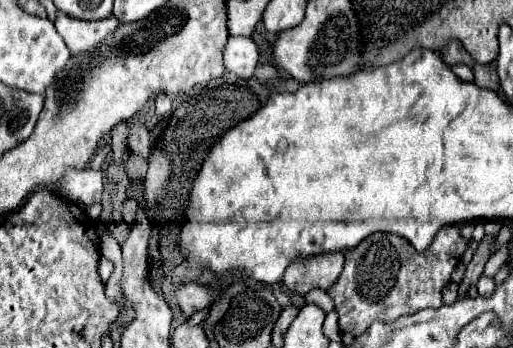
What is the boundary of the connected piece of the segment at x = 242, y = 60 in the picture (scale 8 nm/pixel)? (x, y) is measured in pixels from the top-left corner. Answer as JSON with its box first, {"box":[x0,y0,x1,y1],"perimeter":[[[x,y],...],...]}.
{"box":[223,35,259,79],"perimeter":[[[229,35],[227,45],[225,45],[225,57],[223,57],[227,71],[231,71],[243,79],[249,79],[249,77],[253,77],[253,69],[255,69],[257,61],[259,61],[259,51],[251,37]]]}

